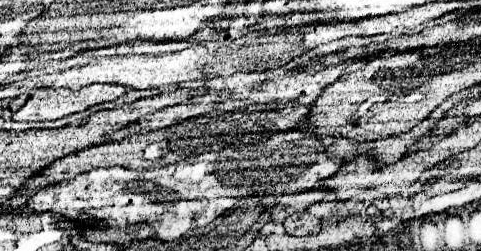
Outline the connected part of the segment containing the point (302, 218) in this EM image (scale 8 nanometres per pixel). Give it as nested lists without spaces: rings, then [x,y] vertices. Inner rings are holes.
[[[307,211],[289,215],[283,225],[289,235],[315,235],[321,231],[321,221],[313,215],[309,215]]]

